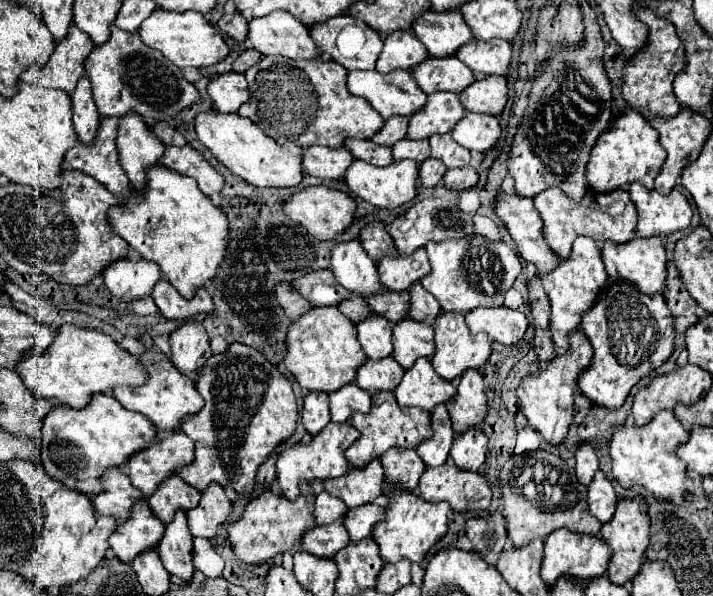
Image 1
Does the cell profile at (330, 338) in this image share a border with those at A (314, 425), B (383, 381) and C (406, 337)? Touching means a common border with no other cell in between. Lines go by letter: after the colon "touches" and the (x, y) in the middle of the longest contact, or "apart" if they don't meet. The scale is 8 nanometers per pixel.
A: touches (318, 390)
B: touches (356, 369)
C: apart

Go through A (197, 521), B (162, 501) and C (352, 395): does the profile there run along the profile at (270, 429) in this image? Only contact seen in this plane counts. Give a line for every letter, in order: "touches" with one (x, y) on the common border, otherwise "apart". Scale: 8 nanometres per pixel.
A: touches (215, 482)
B: touches (187, 482)
C: apart

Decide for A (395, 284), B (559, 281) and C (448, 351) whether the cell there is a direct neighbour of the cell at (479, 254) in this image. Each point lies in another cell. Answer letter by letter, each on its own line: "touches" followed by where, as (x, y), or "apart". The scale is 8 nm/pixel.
A: touches (429, 264)
B: apart
C: touches (453, 311)

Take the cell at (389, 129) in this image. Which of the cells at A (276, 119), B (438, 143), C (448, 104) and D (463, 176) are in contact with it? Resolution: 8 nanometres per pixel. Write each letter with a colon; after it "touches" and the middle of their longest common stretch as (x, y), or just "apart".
A: touches (378, 130)
B: apart
C: touches (407, 127)
D: apart

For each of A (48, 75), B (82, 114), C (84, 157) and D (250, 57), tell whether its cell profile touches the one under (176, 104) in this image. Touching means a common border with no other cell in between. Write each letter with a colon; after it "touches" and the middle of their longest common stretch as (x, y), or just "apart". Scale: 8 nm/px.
A: touches (86, 58)
B: touches (92, 94)
C: touches (111, 115)
D: apart

